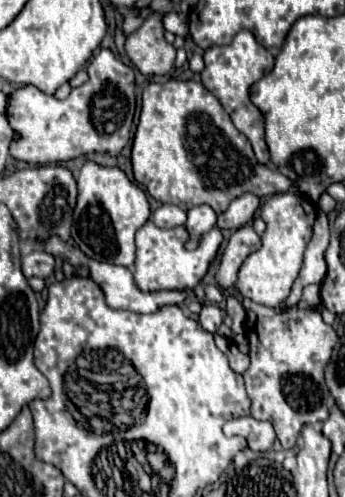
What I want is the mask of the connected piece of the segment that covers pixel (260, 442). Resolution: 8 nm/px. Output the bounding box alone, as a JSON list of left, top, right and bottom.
[224,416,276,452]

